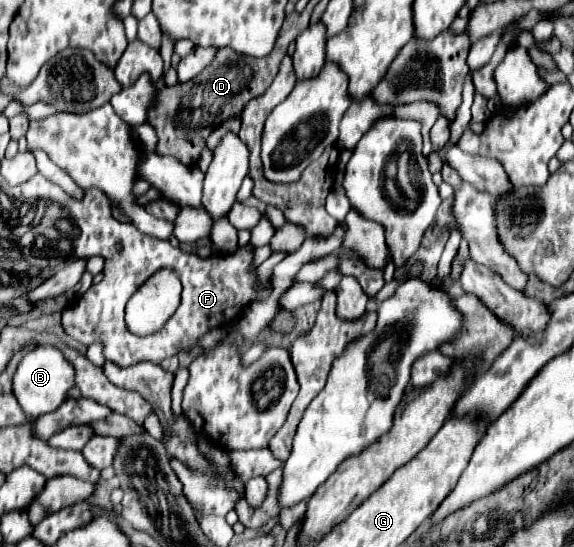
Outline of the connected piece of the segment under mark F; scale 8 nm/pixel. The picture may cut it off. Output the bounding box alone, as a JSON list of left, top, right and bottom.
[52,188,272,366]

